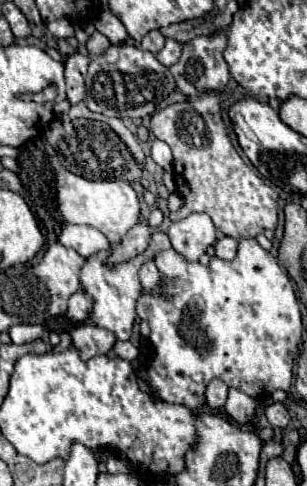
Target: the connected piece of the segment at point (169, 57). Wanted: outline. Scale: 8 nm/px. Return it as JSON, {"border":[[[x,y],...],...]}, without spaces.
{"border":[[[167,38],[165,40],[165,48],[157,54],[157,60],[161,64],[165,64],[165,66],[173,66],[179,60],[179,56],[181,56],[181,48],[183,48],[181,42],[177,42],[173,38]]]}

